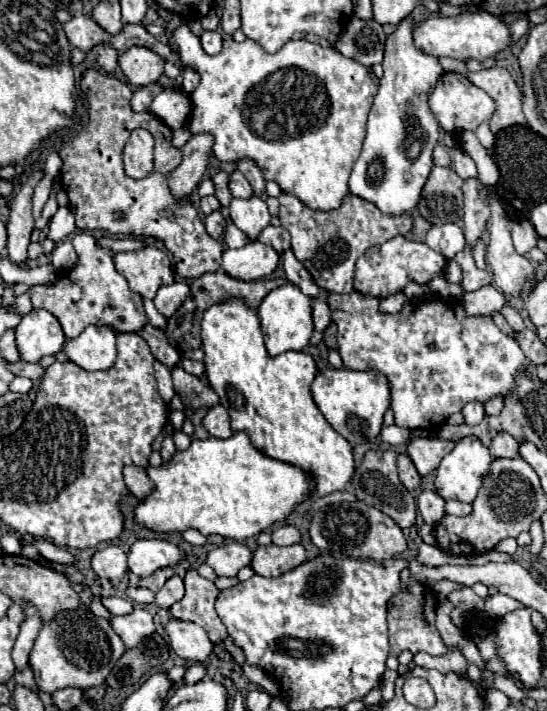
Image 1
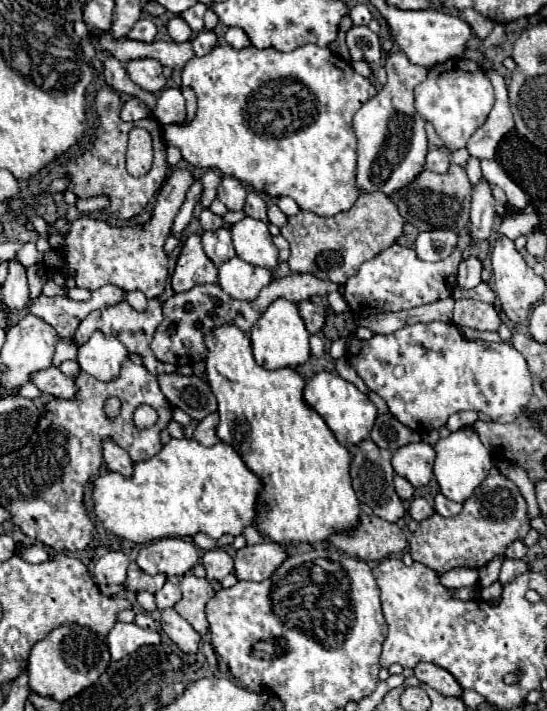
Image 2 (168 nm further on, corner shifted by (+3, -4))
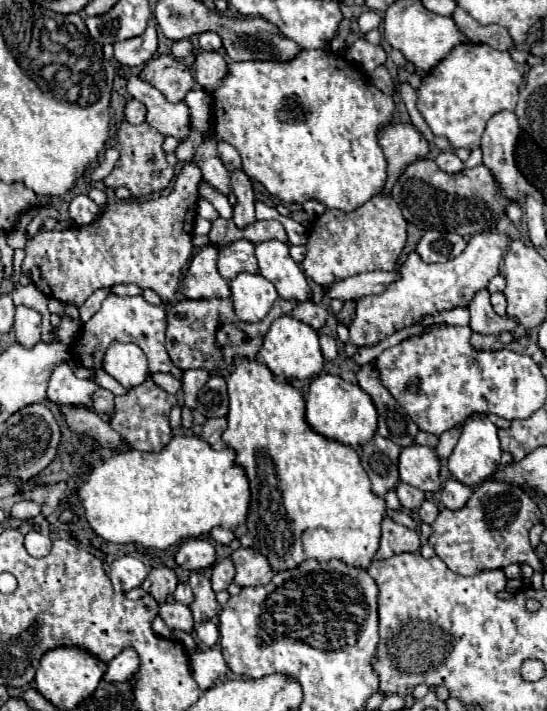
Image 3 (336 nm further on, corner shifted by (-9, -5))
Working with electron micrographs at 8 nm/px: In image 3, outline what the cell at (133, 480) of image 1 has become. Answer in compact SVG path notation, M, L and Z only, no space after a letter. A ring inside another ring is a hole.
M58 405L58 407L62 413L62 419L68 423L70 431L90 435L90 437L98 439L106 449L116 451L122 437L108 425L108 421L104 421L100 415L96 415L94 411L90 411L86 407L76 407L76 405Z

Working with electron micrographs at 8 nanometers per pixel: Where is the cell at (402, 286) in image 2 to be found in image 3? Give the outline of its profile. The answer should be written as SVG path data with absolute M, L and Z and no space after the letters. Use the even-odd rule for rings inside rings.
M478 233L468 241L466 249L458 257L446 263L428 265L416 253L410 253L406 263L398 269L398 281L394 281L380 295L368 295L358 299L356 317L350 325L350 343L354 343L356 347L374 347L392 333L404 327L412 327L424 315L436 315L442 311L450 311L454 307L468 307L472 297L480 289L484 289L494 275L498 275L498 267L506 253L506 247L506 235Z

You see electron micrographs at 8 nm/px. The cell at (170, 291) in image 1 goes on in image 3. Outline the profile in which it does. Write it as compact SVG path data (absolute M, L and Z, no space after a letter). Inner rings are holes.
M108 295L102 301L102 307L96 315L92 315L86 325L82 325L76 341L70 347L70 353L80 365L96 371L102 367L104 353L112 341L120 343L134 343L138 345L146 357L152 373L170 373L176 379L182 379L182 371L170 361L166 347L164 347L164 331L166 331L166 313L162 307L150 305L142 295L138 297L120 297L120 295Z

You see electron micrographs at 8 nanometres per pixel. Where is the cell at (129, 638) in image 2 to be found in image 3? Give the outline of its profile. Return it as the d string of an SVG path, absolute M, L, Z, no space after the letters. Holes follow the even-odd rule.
M124 649L120 655L116 655L108 663L108 671L104 675L104 681L108 681L108 683L124 683L134 675L138 665L140 665L140 661L138 661L136 651L134 649Z

